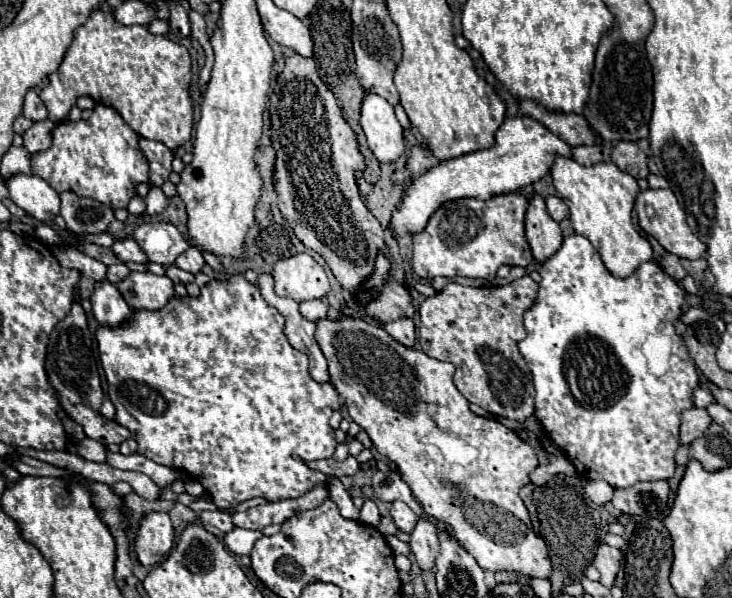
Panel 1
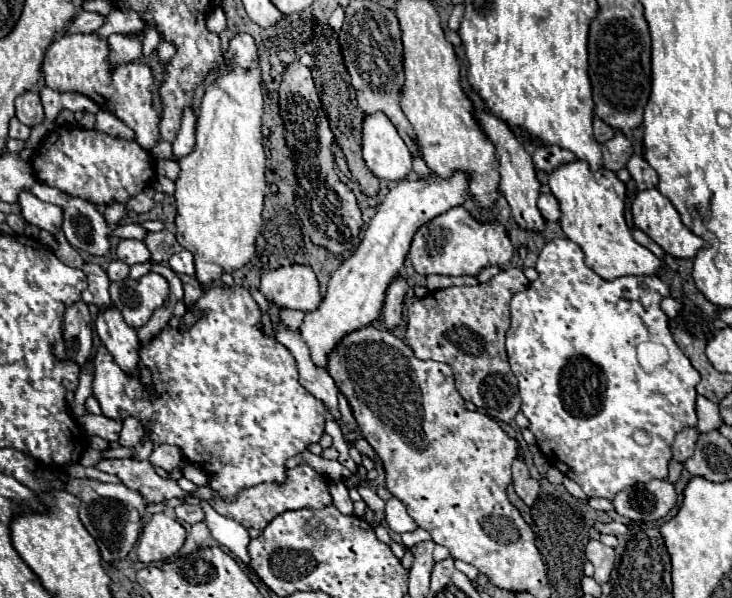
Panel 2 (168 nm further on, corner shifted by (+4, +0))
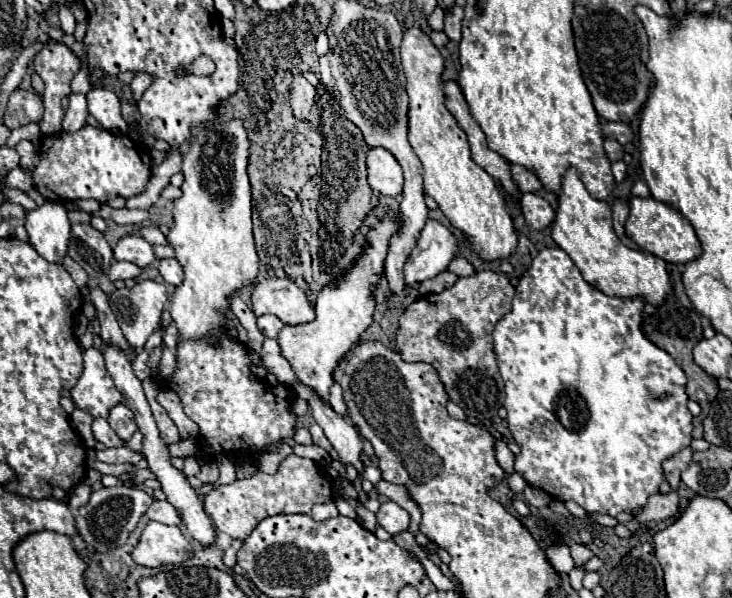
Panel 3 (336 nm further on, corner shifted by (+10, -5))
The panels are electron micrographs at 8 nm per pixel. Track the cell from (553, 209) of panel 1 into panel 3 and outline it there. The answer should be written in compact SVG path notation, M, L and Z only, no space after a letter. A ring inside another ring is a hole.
M524 193L520 197L520 207L532 229L546 229L554 221L554 209L550 207L550 203L534 193Z

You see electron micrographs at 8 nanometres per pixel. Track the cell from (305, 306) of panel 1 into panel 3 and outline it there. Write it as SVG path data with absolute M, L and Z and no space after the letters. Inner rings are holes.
M262 315L262 317L258 317L258 329L264 333L264 337L276 339L282 327L284 327L284 323L278 317L274 317L274 315Z

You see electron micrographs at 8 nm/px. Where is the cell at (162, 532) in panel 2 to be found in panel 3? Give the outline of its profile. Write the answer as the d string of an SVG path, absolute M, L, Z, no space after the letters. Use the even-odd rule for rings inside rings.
M148 521L136 549L132 551L132 559L144 567L164 567L178 565L190 559L192 553L194 545L180 533L176 525Z

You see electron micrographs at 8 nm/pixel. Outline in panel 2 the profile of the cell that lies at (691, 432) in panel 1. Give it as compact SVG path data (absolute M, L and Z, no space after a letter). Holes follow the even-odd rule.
M686 428L682 430L674 444L672 444L672 458L680 464L684 464L692 454L694 454L694 446L696 446L696 440L698 440L698 432L694 428Z

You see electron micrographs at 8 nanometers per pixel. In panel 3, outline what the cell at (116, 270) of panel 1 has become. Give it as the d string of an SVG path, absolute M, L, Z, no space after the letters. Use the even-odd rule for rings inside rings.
M114 261L108 269L108 279L110 281L118 281L118 279L132 279L132 277L138 277L140 275L140 267L130 263L130 261Z

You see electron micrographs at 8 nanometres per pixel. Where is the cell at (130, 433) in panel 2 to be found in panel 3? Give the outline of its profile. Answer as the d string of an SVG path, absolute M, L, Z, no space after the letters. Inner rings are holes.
M126 405L112 407L112 411L108 415L108 423L124 443L128 443L132 439L132 435L138 431L136 423L134 423L134 415Z

